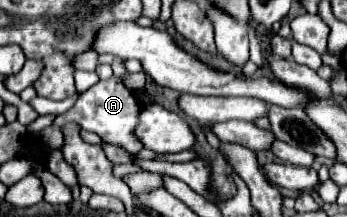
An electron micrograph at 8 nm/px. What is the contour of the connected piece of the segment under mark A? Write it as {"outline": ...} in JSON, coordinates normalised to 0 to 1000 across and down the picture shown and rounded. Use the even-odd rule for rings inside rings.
{"outline":[[[317,359],[317,369],[288,369],[282,387],[271,387],[265,406],[254,406],[248,424],[231,433],[225,470],[213,479],[207,507],[196,507],[190,525],[173,525],[156,544],[156,571],[167,590],[190,581],[196,562],[219,562],[236,599],[254,608],[277,608],[294,654],[305,664],[329,664],[329,673],[352,673],[369,700],[386,700],[380,719],[392,719],[392,700],[415,691],[409,654],[392,636],[392,581],[398,581],[398,525],[403,525],[403,470],[392,452],[386,424],[375,424],[346,359]]]}

